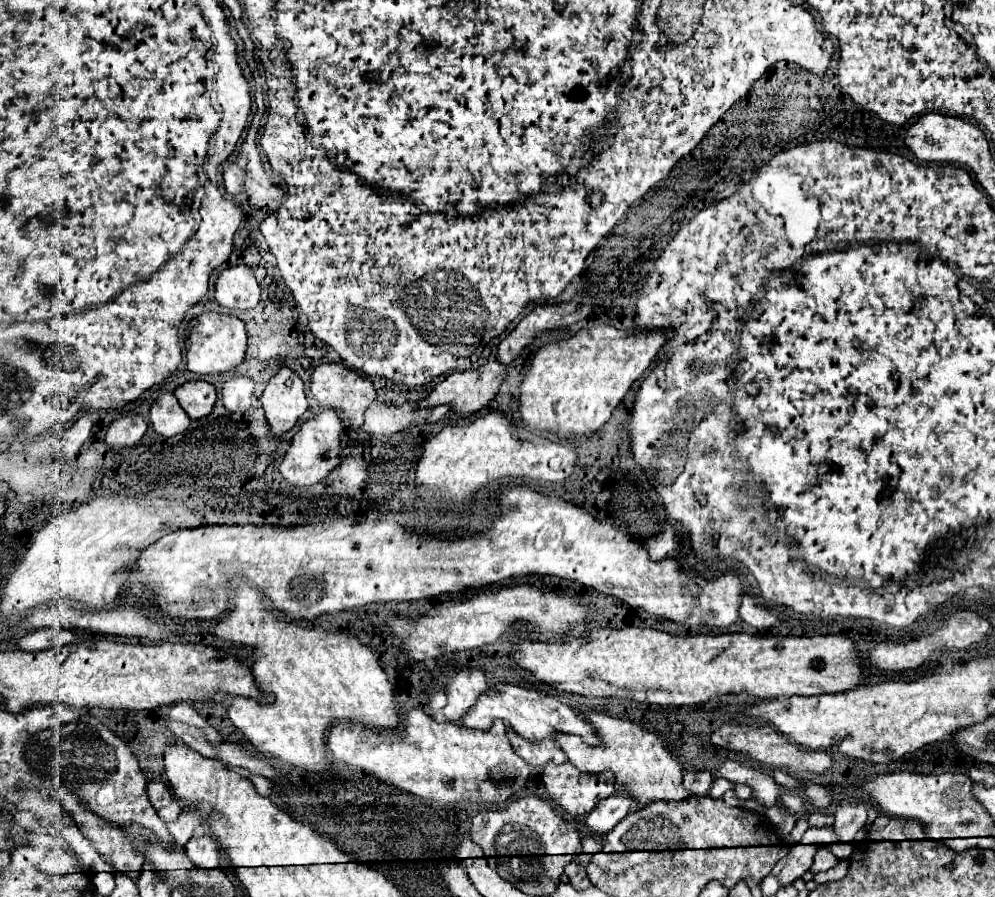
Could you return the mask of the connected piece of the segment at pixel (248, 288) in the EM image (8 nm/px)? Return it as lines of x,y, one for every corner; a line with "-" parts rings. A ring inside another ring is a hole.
246,264
228,266
216,278
216,302
230,310
248,310
260,302
260,284

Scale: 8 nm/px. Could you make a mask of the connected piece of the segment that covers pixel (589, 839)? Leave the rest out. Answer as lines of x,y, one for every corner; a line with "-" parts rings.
584,834
584,838
582,838
582,846
584,846
584,852
586,852
586,854
602,852
602,836

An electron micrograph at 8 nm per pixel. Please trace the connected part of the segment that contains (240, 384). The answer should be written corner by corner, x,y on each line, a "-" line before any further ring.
232,376
222,386
222,402
228,412
246,412
252,406
254,382
248,376

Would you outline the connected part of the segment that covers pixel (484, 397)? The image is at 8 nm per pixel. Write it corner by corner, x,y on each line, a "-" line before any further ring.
492,350
490,358
486,360
484,366
480,366
476,372
454,372
454,374
448,374
430,394
428,398
424,398
422,406
436,406
436,404
450,404
450,408
456,412
456,414
472,414
480,408
484,408
498,392
498,388
502,386
504,378
508,374
508,366
502,364
496,356
496,350

